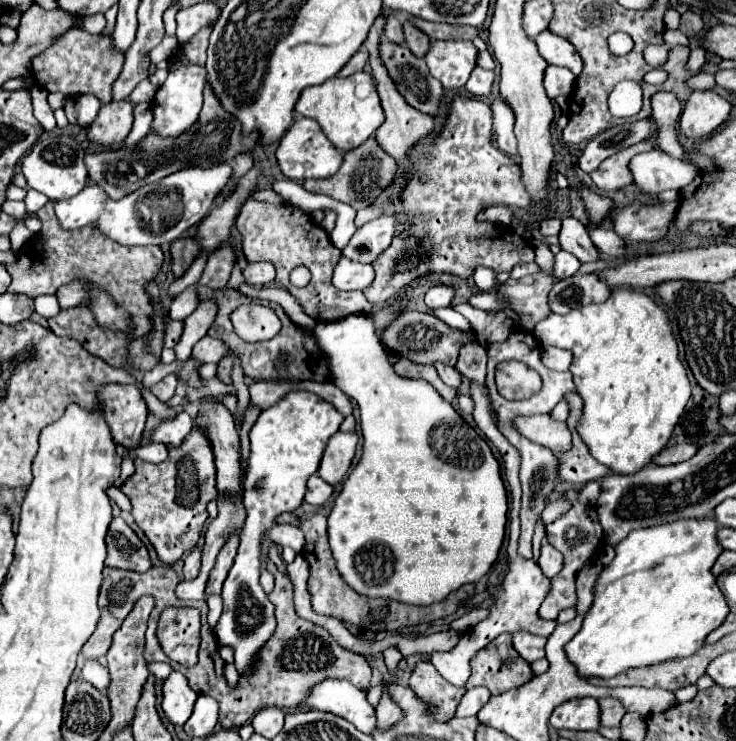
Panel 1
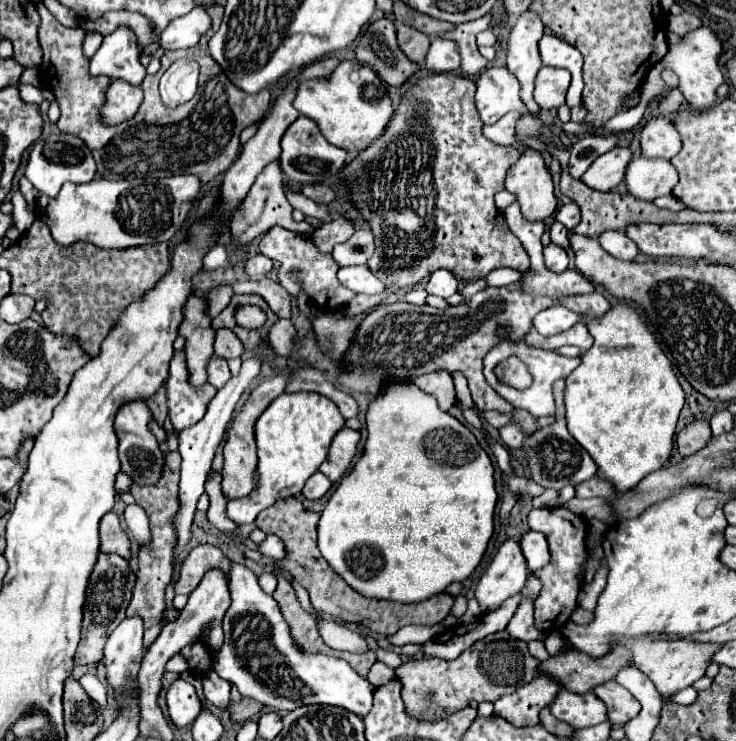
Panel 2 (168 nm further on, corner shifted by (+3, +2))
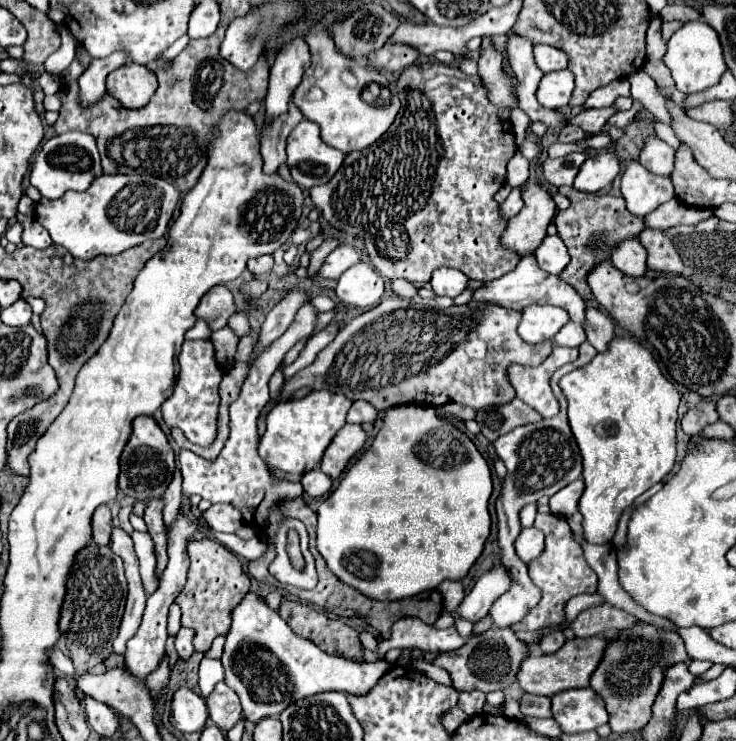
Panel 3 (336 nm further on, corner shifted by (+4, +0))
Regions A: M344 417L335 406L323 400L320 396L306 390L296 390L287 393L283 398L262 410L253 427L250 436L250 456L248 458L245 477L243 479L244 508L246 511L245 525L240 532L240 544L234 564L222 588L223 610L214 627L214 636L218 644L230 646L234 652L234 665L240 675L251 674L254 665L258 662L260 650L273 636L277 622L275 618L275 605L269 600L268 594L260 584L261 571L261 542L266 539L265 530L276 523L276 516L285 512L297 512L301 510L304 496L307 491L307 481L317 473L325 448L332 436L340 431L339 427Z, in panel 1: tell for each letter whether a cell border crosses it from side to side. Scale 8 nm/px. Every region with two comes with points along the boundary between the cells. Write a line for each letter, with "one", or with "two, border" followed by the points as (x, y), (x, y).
A: one

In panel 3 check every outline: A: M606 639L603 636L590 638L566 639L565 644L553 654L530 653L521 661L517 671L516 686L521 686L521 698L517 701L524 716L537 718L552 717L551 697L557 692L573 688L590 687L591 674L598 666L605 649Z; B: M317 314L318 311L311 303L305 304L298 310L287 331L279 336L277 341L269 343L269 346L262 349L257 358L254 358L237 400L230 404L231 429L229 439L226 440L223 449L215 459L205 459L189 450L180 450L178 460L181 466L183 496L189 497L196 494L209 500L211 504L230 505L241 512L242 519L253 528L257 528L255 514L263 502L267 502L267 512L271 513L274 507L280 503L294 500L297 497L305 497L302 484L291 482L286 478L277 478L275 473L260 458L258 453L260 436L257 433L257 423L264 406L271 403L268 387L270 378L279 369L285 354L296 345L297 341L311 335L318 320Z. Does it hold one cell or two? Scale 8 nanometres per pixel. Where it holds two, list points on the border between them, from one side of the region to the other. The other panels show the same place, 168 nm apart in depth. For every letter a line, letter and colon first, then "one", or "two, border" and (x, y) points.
A: two, border (521, 692), (536, 694), (550, 697)
B: one

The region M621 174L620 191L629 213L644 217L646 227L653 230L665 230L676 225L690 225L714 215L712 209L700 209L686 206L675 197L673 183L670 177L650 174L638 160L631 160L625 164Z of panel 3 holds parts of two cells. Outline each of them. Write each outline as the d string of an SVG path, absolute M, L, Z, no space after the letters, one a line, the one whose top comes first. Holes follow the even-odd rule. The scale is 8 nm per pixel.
M638 160L625 164L620 191L629 213L647 217L672 198L676 198L670 177L650 174Z
M672 198L660 208L644 217L646 227L653 230L665 230L676 225L690 225L714 215L712 209L700 209L686 206L678 198Z

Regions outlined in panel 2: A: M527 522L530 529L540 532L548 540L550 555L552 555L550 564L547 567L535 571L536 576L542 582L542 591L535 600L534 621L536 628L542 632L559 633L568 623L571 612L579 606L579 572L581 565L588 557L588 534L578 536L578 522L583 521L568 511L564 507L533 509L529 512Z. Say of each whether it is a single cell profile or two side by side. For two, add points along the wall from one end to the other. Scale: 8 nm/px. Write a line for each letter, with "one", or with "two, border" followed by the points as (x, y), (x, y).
A: one

